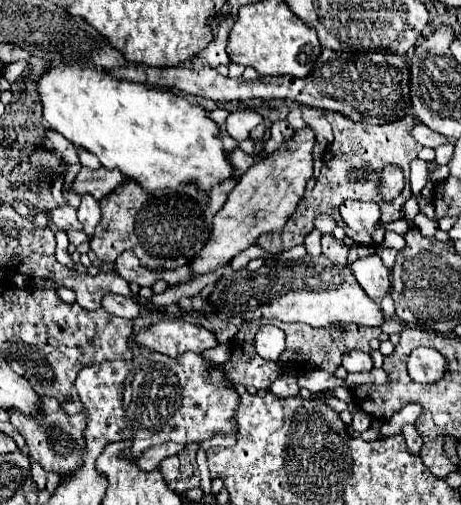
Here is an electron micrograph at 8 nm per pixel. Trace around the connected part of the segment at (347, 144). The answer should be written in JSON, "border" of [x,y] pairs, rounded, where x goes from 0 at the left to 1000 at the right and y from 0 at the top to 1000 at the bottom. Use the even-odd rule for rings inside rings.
{"border":[[[709,222],[709,238],[722,250],[722,265],[727,277],[722,285],[705,297],[701,305],[701,333],[696,333],[696,349],[688,349],[688,368],[683,376],[666,380],[666,388],[657,388],[657,396],[649,400],[649,412],[636,420],[631,436],[623,436],[618,451],[579,467],[566,467],[557,475],[557,487],[566,487],[575,499],[584,503],[605,503],[618,499],[644,483],[653,483],[662,475],[662,467],[679,455],[679,436],[692,424],[718,424],[735,448],[744,448],[744,436],[735,432],[735,408],[744,396],[809,396],[822,404],[826,412],[826,444],[809,455],[787,455],[779,459],[779,467],[761,467],[770,479],[779,483],[826,483],[831,463],[835,463],[835,436],[866,436],[870,424],[870,408],[874,400],[896,388],[892,384],[892,368],[887,368],[887,325],[896,313],[905,313],[913,285],[905,285],[896,277],[896,269],[883,261],[883,253],[892,253],[892,246],[900,246],[896,230],[879,230],[861,242],[848,246],[831,246],[831,250],[809,250],[800,242],[770,242],[735,222]],[[835,325],[861,325],[874,333],[879,341],[879,370],[874,380],[852,396],[852,400],[831,400],[818,388],[818,368],[822,368],[822,337]]]}

